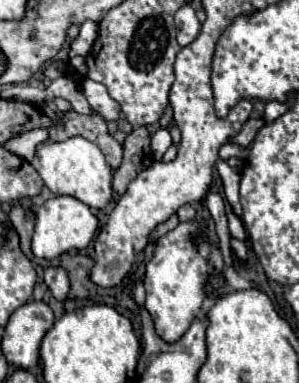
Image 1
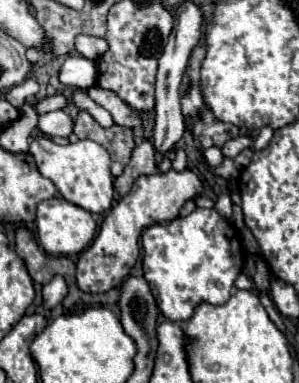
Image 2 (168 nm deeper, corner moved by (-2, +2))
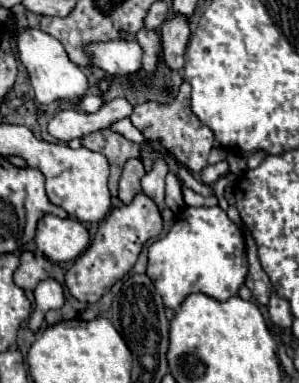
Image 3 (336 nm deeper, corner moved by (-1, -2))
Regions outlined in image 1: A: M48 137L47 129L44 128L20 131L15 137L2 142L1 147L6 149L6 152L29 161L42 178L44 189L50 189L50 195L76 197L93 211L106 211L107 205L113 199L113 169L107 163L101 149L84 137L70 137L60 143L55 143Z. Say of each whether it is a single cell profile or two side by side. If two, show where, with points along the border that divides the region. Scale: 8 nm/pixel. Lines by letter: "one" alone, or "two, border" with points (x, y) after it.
A: two, border (49, 140), (40, 143), (35, 148), (30, 161)

